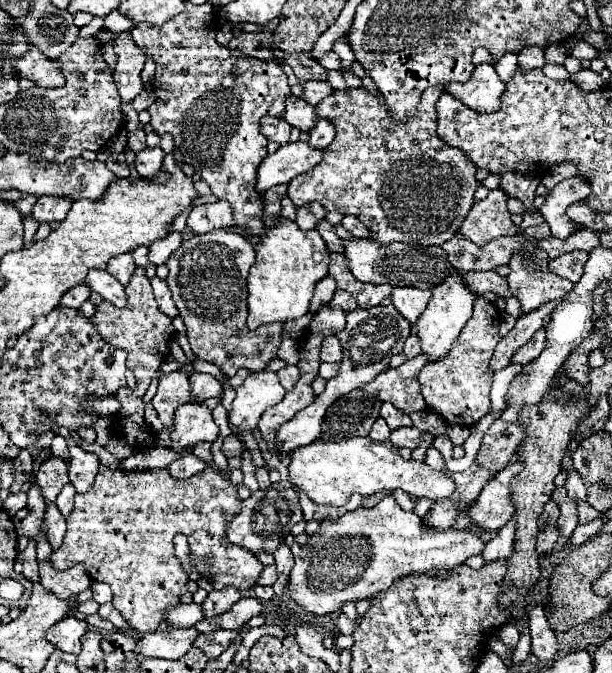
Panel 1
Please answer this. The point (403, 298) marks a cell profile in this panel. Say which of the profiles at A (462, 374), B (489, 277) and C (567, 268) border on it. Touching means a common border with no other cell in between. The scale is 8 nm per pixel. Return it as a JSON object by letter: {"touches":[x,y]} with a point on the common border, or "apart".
{"A":"apart","B":"apart","C":"apart"}

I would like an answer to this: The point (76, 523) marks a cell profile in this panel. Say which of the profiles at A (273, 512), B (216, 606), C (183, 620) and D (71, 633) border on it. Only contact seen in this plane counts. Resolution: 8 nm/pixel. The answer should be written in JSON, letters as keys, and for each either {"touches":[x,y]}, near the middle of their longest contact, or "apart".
{"A":{"touches":[229,540]},"B":{"touches":[230,584]},"C":{"touches":[169,609]},"D":"apart"}

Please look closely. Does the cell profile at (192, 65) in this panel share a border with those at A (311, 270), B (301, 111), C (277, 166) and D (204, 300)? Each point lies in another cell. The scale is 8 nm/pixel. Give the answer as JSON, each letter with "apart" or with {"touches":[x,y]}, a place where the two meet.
{"A":{"touches":[261,235]},"B":{"touches":[285,105]},"C":{"touches":[256,175]},"D":{"touches":[247,237]}}

